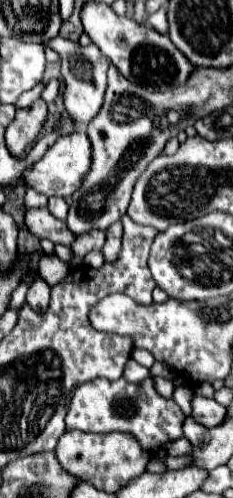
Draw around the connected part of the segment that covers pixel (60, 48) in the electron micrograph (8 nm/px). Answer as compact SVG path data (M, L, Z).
M57 36L53 41L48 42L48 46L59 53L61 57L61 79L63 77L79 77L79 79L63 79L63 101L67 113L75 119L77 125L87 125L101 109L103 105L103 95L107 89L107 69L109 69L109 59L97 49L95 43L83 47L71 39L63 39Z

